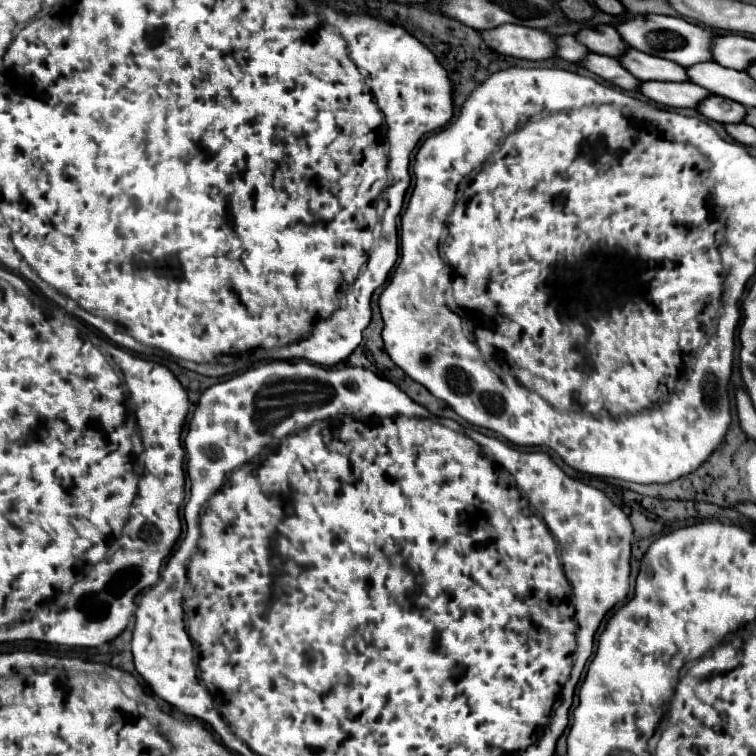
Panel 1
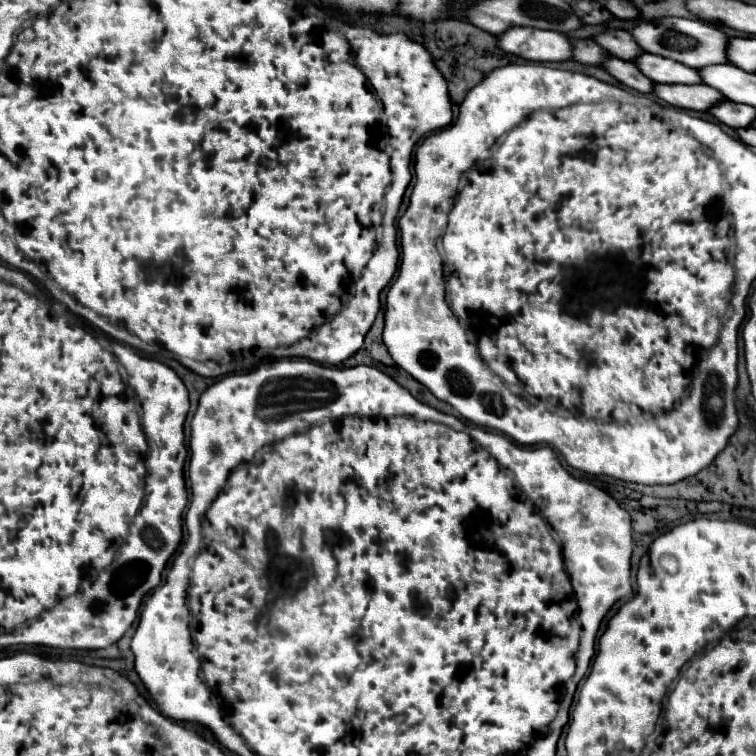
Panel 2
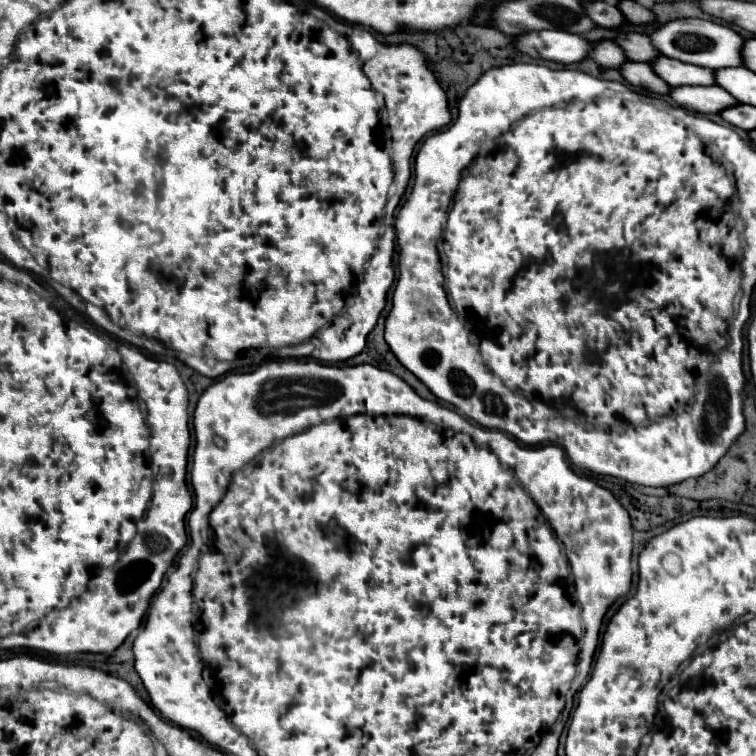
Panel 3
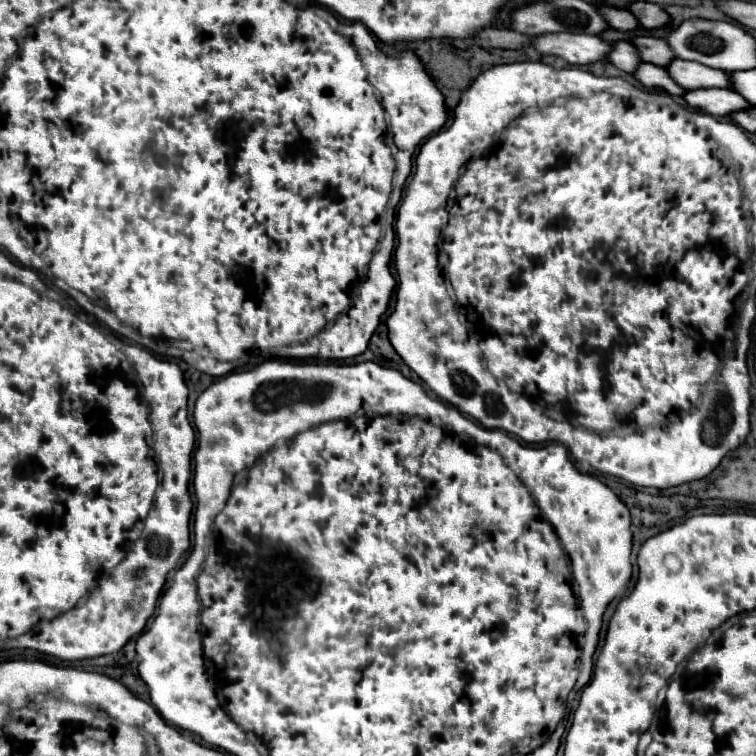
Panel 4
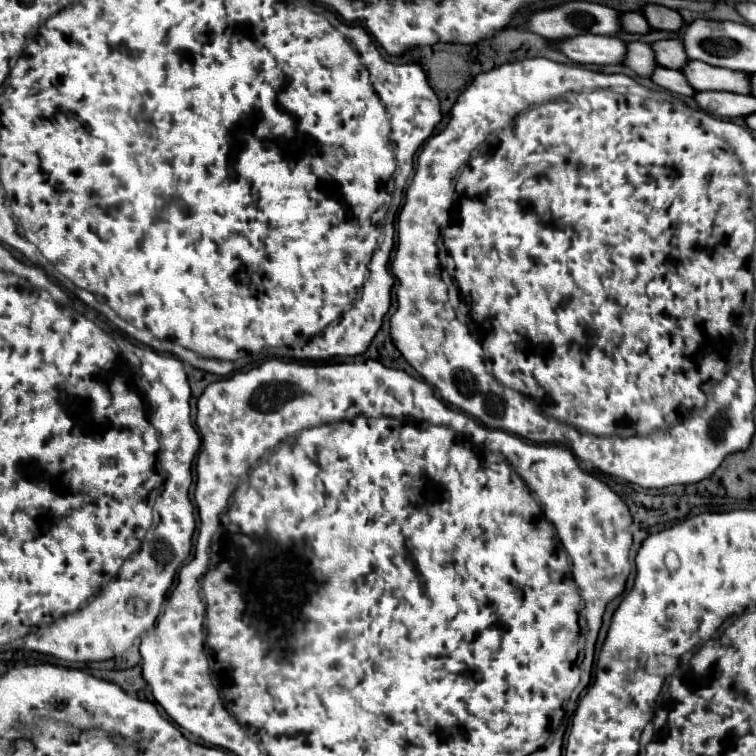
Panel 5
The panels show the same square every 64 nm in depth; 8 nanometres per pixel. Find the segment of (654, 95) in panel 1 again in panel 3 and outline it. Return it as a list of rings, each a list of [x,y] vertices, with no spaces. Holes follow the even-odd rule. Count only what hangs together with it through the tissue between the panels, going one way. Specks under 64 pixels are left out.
[[[680,86],[674,88],[670,96],[682,108],[702,114],[718,114],[724,108],[732,108],[738,104],[734,96],[730,96],[724,88],[718,86]]]

